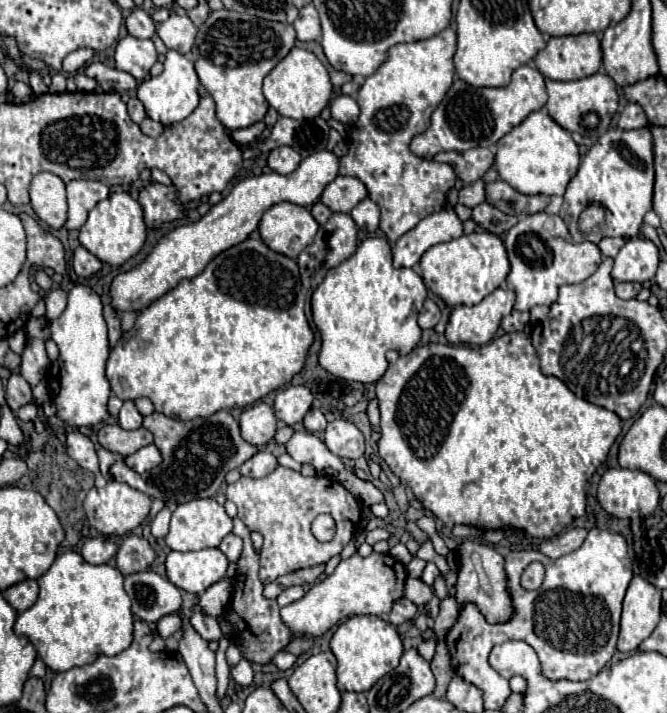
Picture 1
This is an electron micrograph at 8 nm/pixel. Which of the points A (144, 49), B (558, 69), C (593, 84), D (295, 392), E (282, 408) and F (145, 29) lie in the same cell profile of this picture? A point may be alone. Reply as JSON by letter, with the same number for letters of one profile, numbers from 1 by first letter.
{"A":1,"B":2,"C":3,"D":4,"E":4,"F":5}

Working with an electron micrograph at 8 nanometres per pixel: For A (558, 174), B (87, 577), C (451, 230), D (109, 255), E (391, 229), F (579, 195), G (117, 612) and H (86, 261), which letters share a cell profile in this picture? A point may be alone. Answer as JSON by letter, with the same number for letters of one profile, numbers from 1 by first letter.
{"A":1,"B":2,"C":3,"D":4,"E":5,"F":6,"G":2,"H":7}

